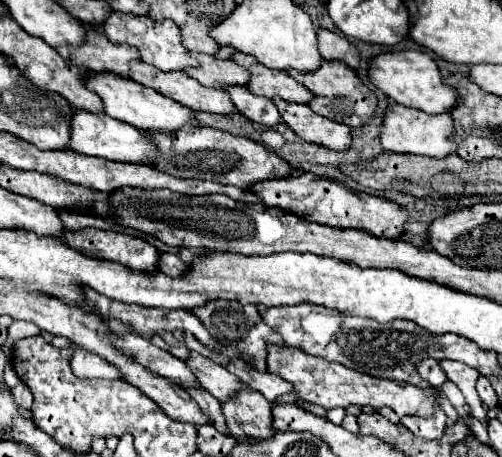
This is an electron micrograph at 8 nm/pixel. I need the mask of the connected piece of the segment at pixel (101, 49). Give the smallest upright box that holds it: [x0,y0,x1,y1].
[71,26,139,78]

